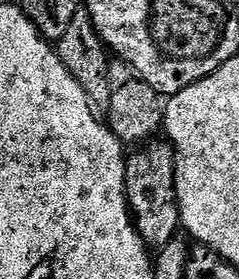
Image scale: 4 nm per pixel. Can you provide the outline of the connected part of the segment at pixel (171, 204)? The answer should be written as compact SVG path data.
M154 139L140 147L134 148L125 158L125 198L129 200L129 211L133 214L133 225L137 233L144 239L150 250L161 249L173 238L178 236L181 229L181 212L177 202L175 187L175 159L173 146L165 139Z

